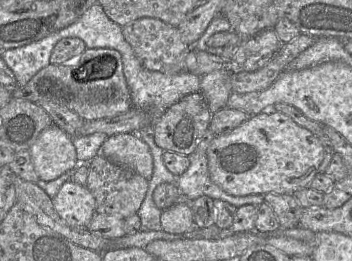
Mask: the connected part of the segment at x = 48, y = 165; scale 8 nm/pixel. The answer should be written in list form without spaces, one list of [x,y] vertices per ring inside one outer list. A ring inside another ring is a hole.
[[[55,124],[43,130],[28,151],[43,181],[55,180],[80,164],[72,137]]]

